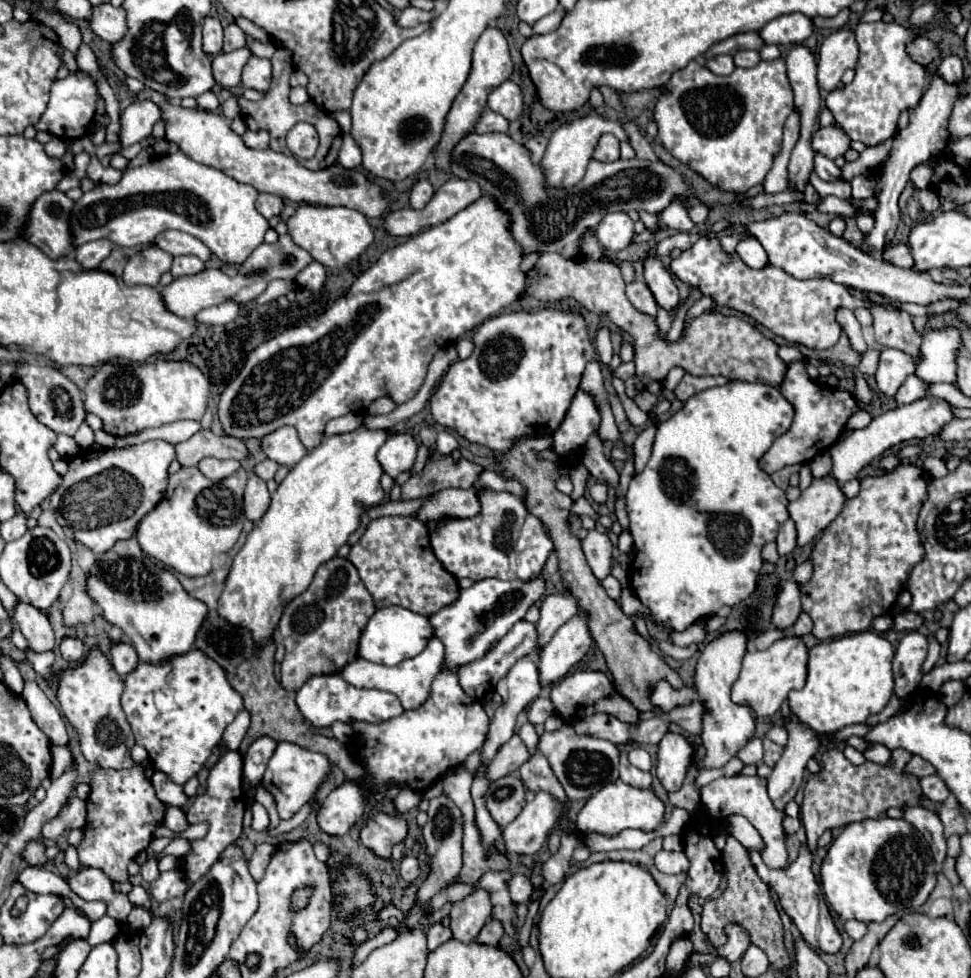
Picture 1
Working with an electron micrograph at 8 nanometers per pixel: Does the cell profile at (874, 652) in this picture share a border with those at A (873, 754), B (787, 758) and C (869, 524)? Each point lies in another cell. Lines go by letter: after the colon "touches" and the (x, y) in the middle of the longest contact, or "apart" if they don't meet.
A: apart
B: touches (807, 724)
C: touches (845, 635)

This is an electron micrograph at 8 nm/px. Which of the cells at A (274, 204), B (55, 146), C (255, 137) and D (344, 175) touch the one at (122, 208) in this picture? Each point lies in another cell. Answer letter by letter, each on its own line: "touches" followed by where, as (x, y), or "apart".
A: touches (258, 210)
B: apart
C: apart
D: touches (219, 170)

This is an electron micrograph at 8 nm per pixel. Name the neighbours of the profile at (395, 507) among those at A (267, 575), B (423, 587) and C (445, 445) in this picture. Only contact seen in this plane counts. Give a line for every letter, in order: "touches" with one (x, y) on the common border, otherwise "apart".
A: touches (360, 520)
B: touches (378, 518)
C: apart

